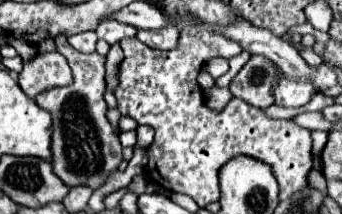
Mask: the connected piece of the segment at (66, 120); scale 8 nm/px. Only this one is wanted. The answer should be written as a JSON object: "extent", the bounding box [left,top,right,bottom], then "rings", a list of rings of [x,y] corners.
{"extent":[36,38,122,188],"rings":[[[62,38],[54,42],[56,42],[56,52],[60,52],[68,60],[74,80],[70,86],[46,90],[46,94],[38,94],[36,98],[36,104],[44,110],[50,110],[54,120],[52,166],[56,176],[70,188],[78,184],[98,188],[100,184],[104,184],[110,172],[118,170],[118,164],[122,162],[122,146],[116,128],[106,118],[106,102],[102,98],[106,88],[104,82],[106,58],[96,52],[82,54]]]}

